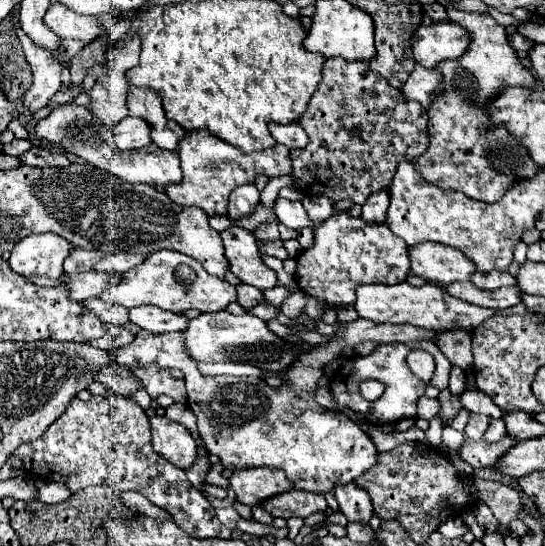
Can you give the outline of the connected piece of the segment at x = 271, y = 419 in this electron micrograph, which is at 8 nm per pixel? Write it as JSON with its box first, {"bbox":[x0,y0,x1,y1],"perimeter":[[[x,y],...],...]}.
{"bbox":[112,319,438,493],"perimeter":[[[356,319],[346,323],[346,327],[336,333],[338,343],[318,347],[312,353],[302,353],[298,363],[294,361],[288,369],[288,383],[280,389],[270,387],[260,377],[202,377],[196,363],[182,353],[182,331],[152,335],[146,331],[136,333],[134,341],[126,347],[112,351],[112,361],[128,367],[148,367],[150,363],[164,369],[184,371],[188,387],[188,407],[198,419],[198,433],[208,449],[208,453],[218,455],[220,463],[230,469],[250,469],[250,467],[276,467],[286,473],[294,489],[306,489],[314,493],[332,491],[336,485],[350,483],[366,469],[374,467],[378,461],[378,449],[372,439],[344,413],[322,411],[314,401],[314,389],[318,379],[324,375],[324,363],[330,363],[346,347],[356,347],[362,341],[374,343],[410,343],[428,339],[434,341],[438,331],[420,329],[412,325],[378,325],[366,319]]]}

